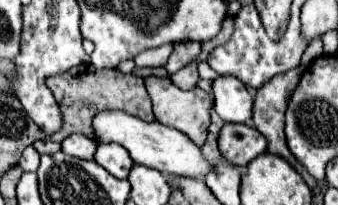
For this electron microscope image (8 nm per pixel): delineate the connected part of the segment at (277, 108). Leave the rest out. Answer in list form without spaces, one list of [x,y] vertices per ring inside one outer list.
[[[296,67],[290,69],[288,73],[272,77],[272,81],[266,81],[254,97],[254,111],[252,111],[254,127],[268,141],[268,153],[280,155],[288,163],[296,159],[290,153],[284,139],[284,113],[292,97],[292,91],[300,83],[300,77],[302,77],[302,67]]]

